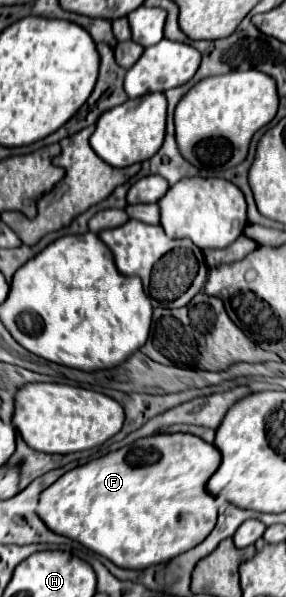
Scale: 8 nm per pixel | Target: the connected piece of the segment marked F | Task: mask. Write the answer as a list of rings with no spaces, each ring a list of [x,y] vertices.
[[[160,433],[160,435],[152,435],[152,437],[144,437],[144,439],[138,439],[134,445],[128,445],[128,447],[122,447],[118,451],[112,451],[104,457],[98,457],[94,461],[88,461],[86,465],[80,465],[80,467],[74,467],[72,471],[64,473],[56,483],[52,483],[48,489],[42,491],[40,495],[40,505],[38,505],[38,517],[58,535],[64,535],[64,537],[70,537],[78,543],[82,543],[84,547],[88,547],[90,551],[110,559],[114,565],[122,567],[122,569],[146,569],[150,565],[156,565],[156,563],[162,563],[162,561],[170,561],[174,559],[176,555],[192,549],[194,545],[202,543],[206,539],[206,535],[214,529],[216,525],[216,515],[218,515],[218,507],[214,503],[214,497],[206,491],[206,481],[210,479],[210,475],[218,469],[220,465],[220,451],[202,441],[200,437],[196,435],[190,435],[190,433]]]

